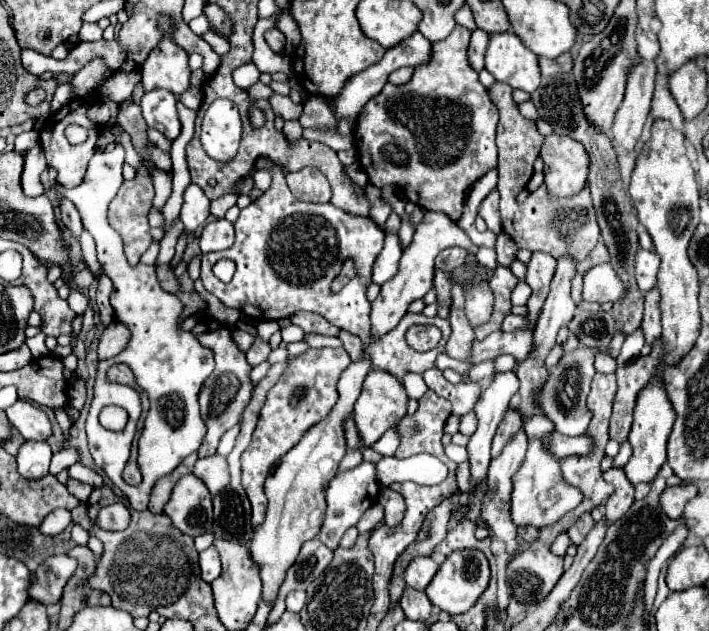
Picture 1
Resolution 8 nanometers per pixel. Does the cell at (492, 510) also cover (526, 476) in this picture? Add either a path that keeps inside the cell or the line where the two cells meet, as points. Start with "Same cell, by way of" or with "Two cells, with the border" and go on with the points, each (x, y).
Two cells, with the border (518, 530), (510, 518), (510, 496), (513, 488), (513, 475), (521, 468), (528, 449), (528, 439), (523, 426)

